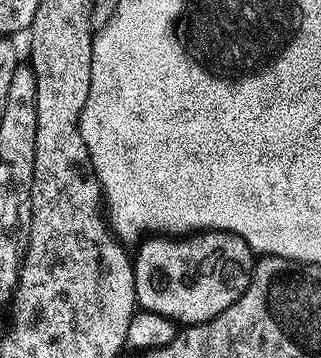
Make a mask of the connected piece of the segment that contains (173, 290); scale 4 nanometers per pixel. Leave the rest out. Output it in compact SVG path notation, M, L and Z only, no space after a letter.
M224 229L192 231L186 235L151 235L138 242L133 253L135 266L135 299L139 309L163 315L176 326L200 325L225 311L249 287L253 268L253 251L241 239Z

